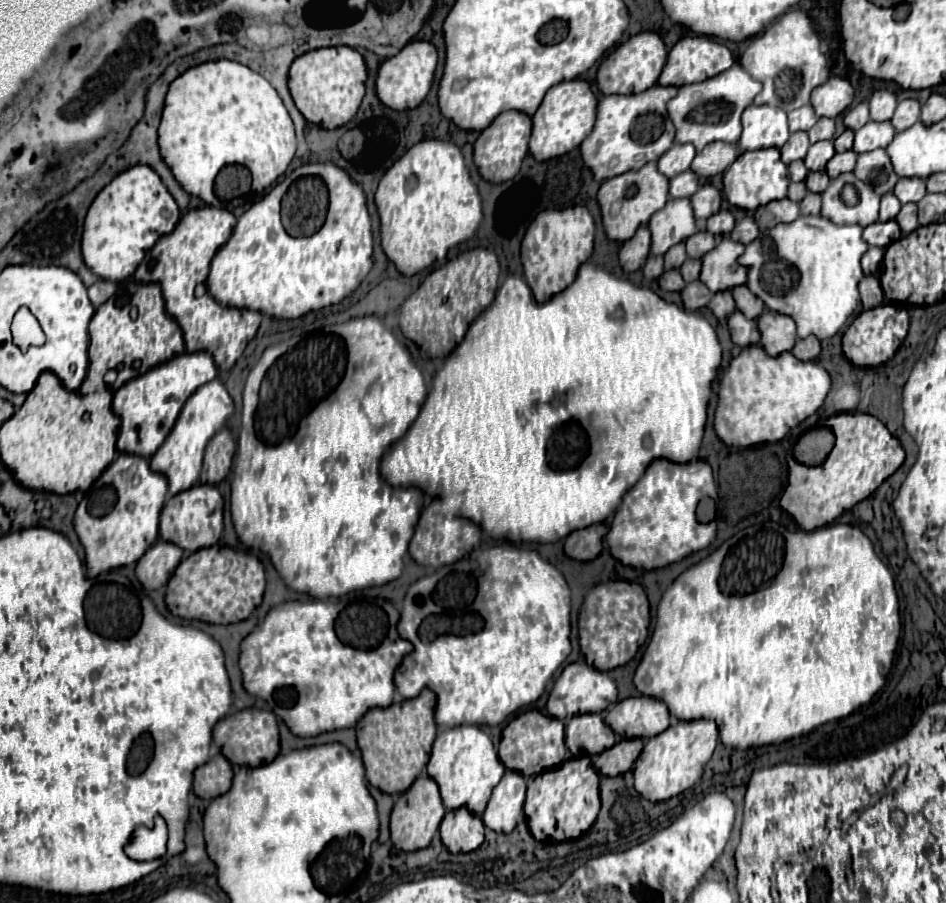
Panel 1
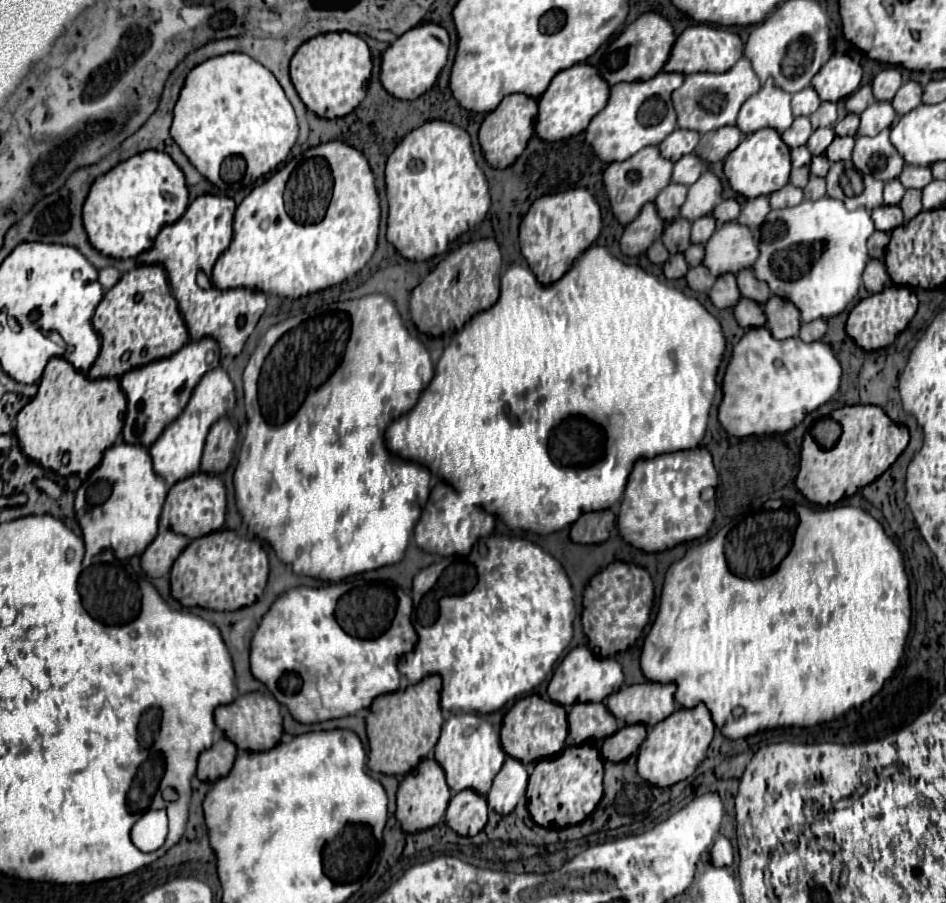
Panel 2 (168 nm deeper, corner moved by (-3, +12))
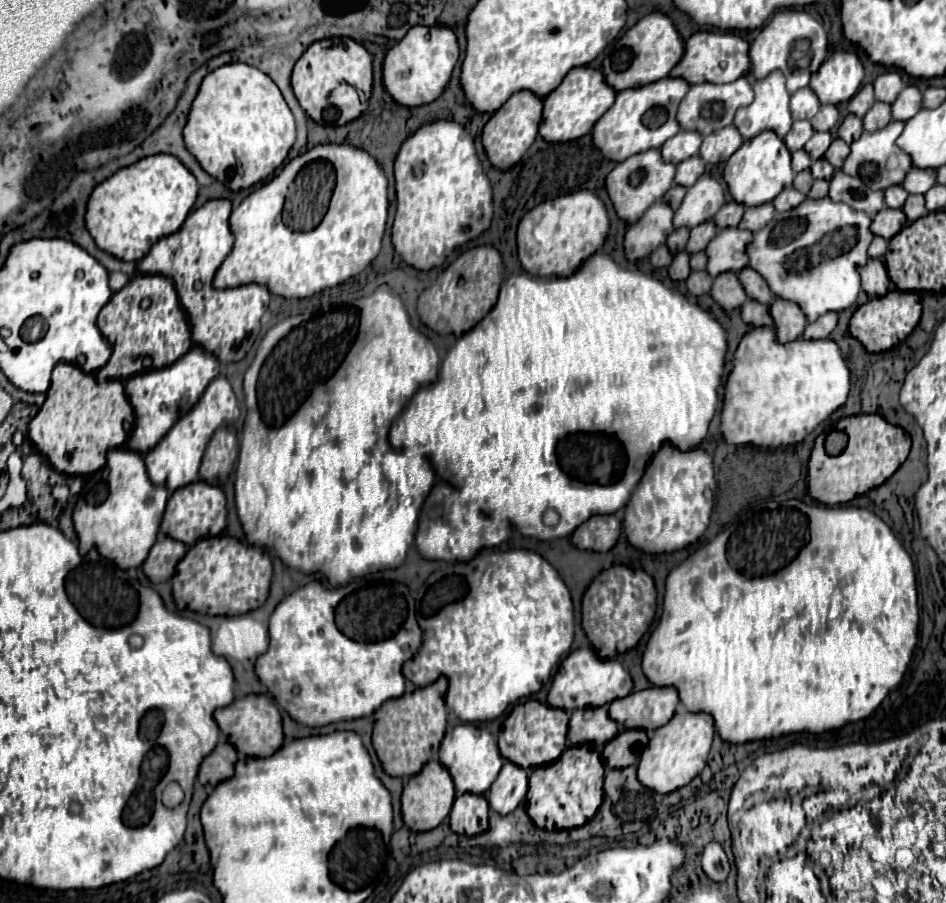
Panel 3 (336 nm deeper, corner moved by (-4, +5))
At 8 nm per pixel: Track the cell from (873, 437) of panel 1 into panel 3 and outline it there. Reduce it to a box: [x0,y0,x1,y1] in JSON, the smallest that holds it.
[808,414,910,506]

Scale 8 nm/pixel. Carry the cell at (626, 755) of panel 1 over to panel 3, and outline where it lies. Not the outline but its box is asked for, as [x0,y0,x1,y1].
[604,730,648,768]

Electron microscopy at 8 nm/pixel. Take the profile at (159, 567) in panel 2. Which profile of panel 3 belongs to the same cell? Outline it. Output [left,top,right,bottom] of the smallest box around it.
[142,536,186,584]

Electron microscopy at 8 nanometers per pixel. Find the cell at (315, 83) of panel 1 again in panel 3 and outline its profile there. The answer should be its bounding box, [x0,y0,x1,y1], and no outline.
[292,38,372,126]

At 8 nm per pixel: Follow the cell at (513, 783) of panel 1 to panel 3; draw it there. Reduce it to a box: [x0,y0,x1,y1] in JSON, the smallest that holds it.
[488,760,528,814]

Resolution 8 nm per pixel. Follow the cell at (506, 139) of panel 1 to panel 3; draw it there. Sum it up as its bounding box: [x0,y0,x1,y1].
[482,90,542,170]

